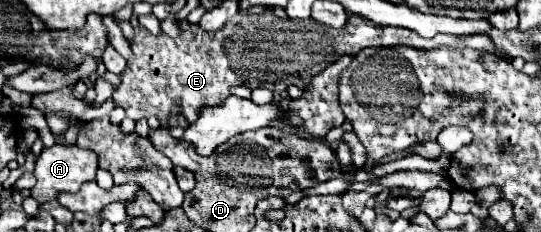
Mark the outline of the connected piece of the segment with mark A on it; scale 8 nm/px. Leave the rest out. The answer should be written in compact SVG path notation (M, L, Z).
M54 144L52 148L44 148L36 160L34 176L38 178L38 182L30 190L30 196L36 202L50 202L60 192L78 192L84 182L94 180L96 168L98 168L98 156L90 150L84 150L78 146L66 146L66 144Z

